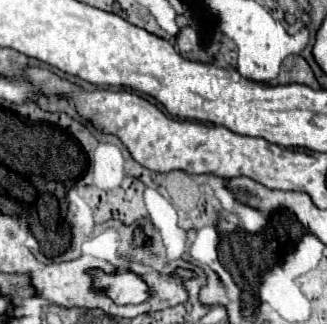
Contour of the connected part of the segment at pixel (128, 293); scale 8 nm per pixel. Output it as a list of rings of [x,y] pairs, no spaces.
[[[94,270],[94,284],[98,288],[104,288],[106,294],[118,302],[118,304],[140,304],[148,298],[146,284],[134,274],[104,274],[102,270]]]

